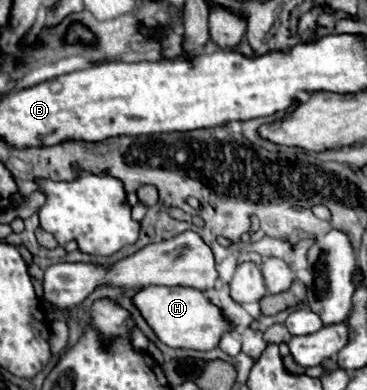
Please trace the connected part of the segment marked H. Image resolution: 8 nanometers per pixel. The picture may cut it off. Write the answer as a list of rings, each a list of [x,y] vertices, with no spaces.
[[[144,287],[140,293],[136,293],[134,303],[158,335],[158,339],[164,341],[168,347],[208,351],[218,347],[220,337],[232,327],[222,309],[218,309],[202,291],[196,291],[192,287]]]

